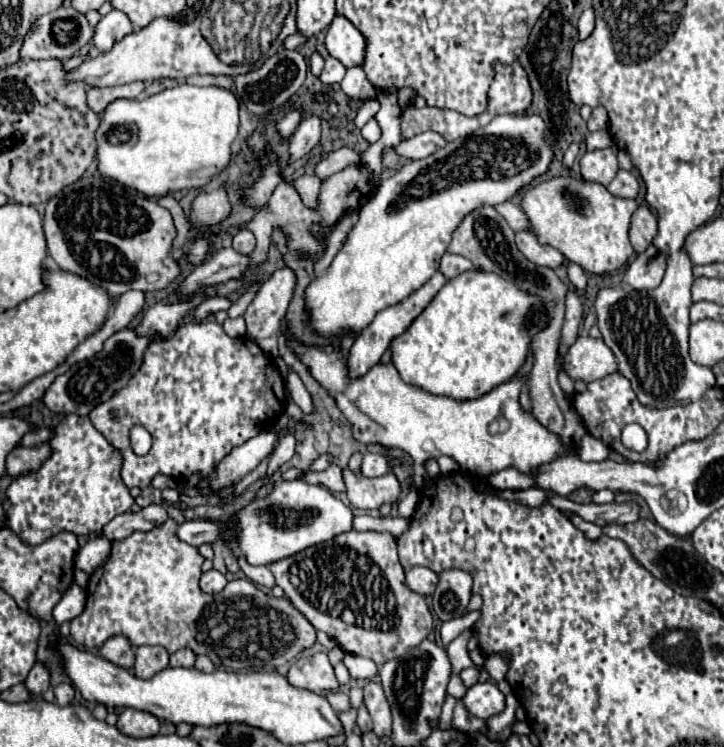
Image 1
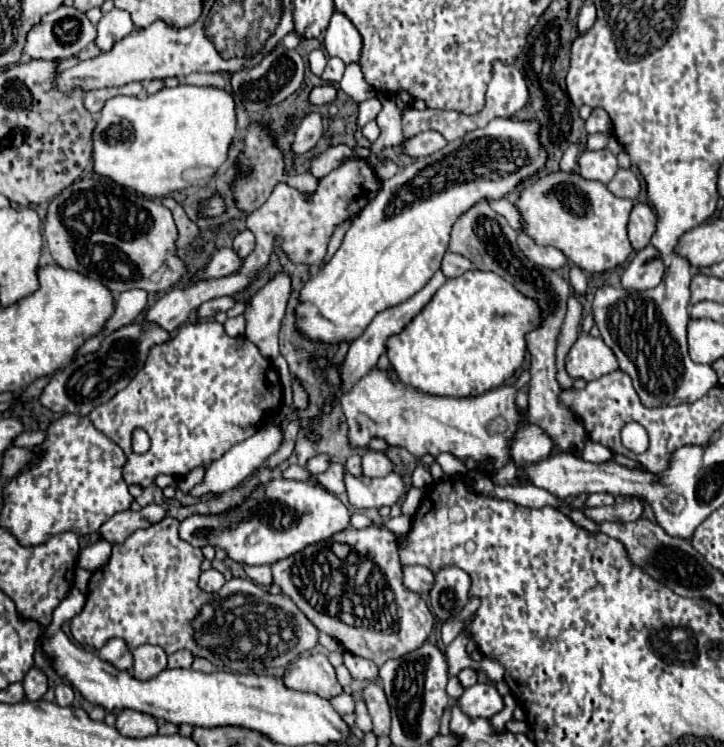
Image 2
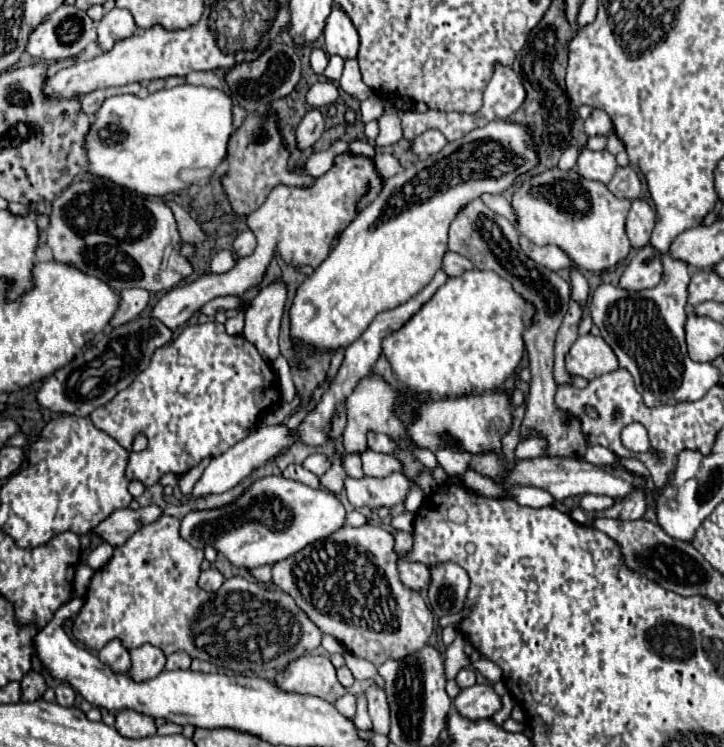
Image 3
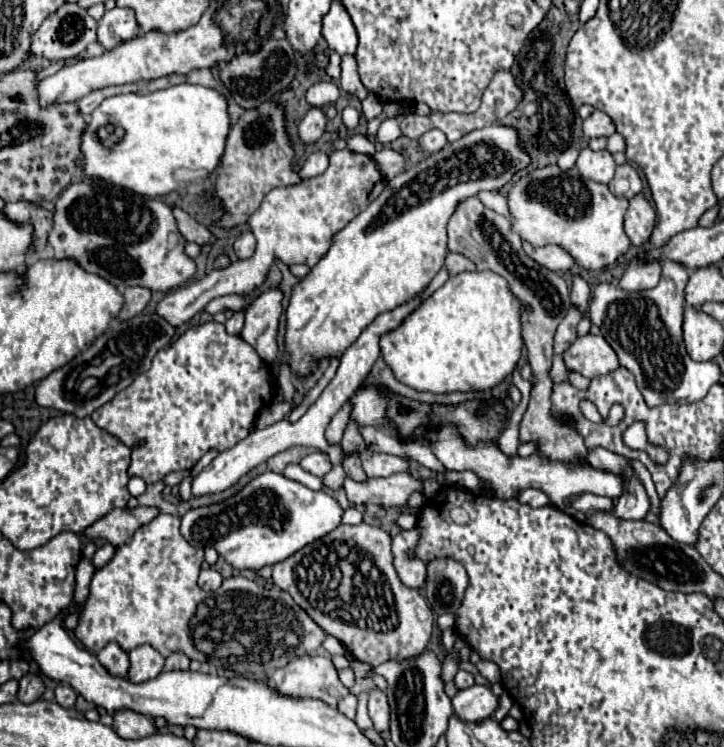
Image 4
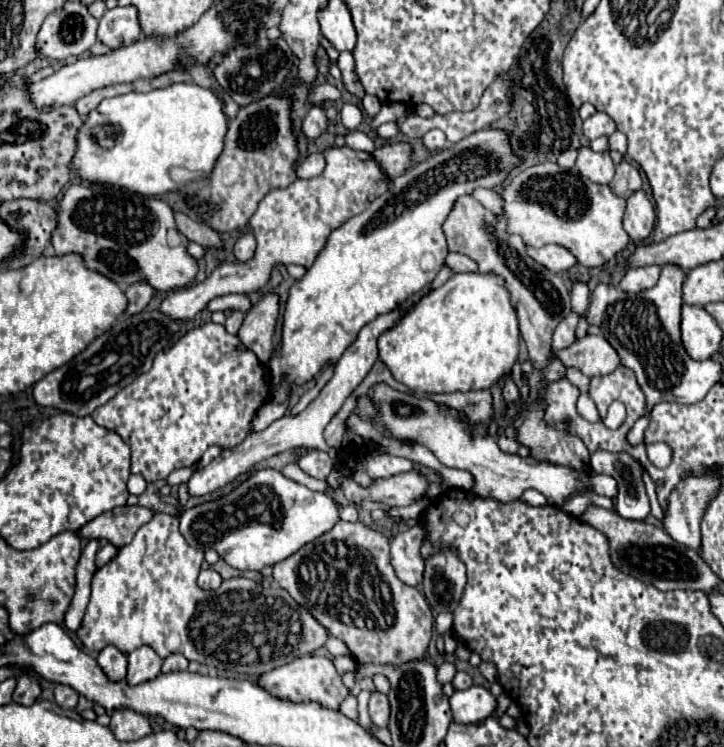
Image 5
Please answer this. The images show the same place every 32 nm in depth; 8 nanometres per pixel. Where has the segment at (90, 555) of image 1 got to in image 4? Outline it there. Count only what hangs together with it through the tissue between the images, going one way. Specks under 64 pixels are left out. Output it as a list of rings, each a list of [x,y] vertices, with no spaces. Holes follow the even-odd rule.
[[[102,544],[96,552],[94,552],[94,556],[92,556],[92,566],[94,568],[102,568],[112,556],[114,556],[114,546],[112,544]]]

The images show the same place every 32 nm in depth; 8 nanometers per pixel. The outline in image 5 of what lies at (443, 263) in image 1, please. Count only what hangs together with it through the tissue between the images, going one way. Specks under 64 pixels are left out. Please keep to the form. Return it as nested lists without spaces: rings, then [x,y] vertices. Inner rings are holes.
[[[450,252],[450,254],[446,256],[446,266],[448,266],[454,274],[458,274],[458,272],[476,272],[476,270],[478,270],[478,266],[476,266],[474,260],[470,260],[468,256],[458,254],[458,252]]]

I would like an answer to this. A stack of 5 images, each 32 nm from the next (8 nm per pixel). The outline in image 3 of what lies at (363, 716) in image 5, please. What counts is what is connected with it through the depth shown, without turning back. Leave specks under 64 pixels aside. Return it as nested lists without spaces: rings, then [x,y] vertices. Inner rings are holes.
[[[364,694],[358,696],[358,710],[354,716],[354,724],[358,730],[372,730],[372,720],[370,720],[368,710],[366,710],[366,696]]]

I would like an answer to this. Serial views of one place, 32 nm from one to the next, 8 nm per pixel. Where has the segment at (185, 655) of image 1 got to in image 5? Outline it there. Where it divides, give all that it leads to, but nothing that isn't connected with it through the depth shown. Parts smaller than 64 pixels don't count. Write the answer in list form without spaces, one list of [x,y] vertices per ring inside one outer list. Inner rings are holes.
[[[172,654],[164,660],[162,672],[174,672],[174,670],[186,670],[186,668],[188,668],[188,660],[180,654]]]

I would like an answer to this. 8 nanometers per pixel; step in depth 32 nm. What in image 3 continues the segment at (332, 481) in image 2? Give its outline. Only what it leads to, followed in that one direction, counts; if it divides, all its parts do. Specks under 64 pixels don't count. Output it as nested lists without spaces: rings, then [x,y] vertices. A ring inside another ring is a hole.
[[[334,454],[332,457],[332,466],[326,474],[320,476],[320,484],[334,494],[341,493],[344,490],[344,466],[342,466],[342,458],[340,454]]]

